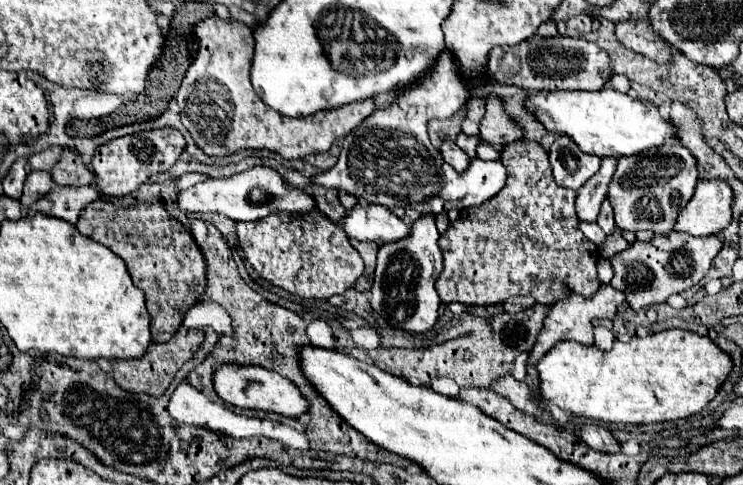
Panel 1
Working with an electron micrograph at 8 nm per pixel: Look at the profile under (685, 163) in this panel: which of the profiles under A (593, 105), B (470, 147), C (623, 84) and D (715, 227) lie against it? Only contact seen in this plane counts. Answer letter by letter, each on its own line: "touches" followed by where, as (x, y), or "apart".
A: touches (641, 151)
B: apart
C: apart
D: touches (683, 206)

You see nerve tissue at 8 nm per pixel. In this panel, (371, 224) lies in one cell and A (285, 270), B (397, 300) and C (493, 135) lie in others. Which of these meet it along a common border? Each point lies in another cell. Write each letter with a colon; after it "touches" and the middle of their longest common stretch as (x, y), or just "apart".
A: touches (344, 231)
B: touches (399, 239)
C: apart

